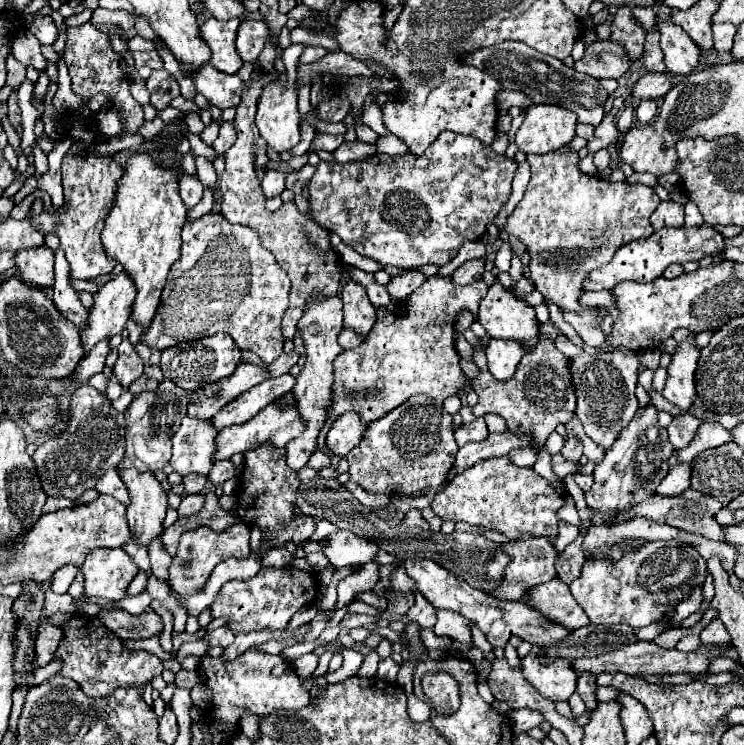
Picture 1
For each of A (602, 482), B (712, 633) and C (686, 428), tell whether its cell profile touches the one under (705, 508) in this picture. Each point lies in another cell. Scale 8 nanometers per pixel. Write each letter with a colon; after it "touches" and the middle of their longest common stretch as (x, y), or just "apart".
A: touches (641, 502)
B: apart
C: apart

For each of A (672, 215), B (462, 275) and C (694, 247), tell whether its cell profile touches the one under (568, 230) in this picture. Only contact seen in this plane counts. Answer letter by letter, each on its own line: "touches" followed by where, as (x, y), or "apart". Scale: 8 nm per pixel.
A: touches (651, 214)
B: apart
C: touches (626, 244)

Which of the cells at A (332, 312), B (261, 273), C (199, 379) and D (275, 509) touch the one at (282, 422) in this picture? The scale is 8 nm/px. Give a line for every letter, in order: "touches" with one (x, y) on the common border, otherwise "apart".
A: touches (300, 422)
B: apart
C: apart
D: touches (262, 443)

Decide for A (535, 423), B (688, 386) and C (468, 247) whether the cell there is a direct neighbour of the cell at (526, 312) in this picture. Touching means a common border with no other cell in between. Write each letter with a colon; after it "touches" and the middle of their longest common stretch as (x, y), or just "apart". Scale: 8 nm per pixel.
A: touches (537, 342)
B: apart
C: apart

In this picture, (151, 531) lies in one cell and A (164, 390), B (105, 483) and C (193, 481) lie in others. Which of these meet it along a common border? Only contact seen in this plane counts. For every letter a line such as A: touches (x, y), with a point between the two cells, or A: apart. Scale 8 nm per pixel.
A: touches (137, 469)
B: touches (124, 485)
C: apart

